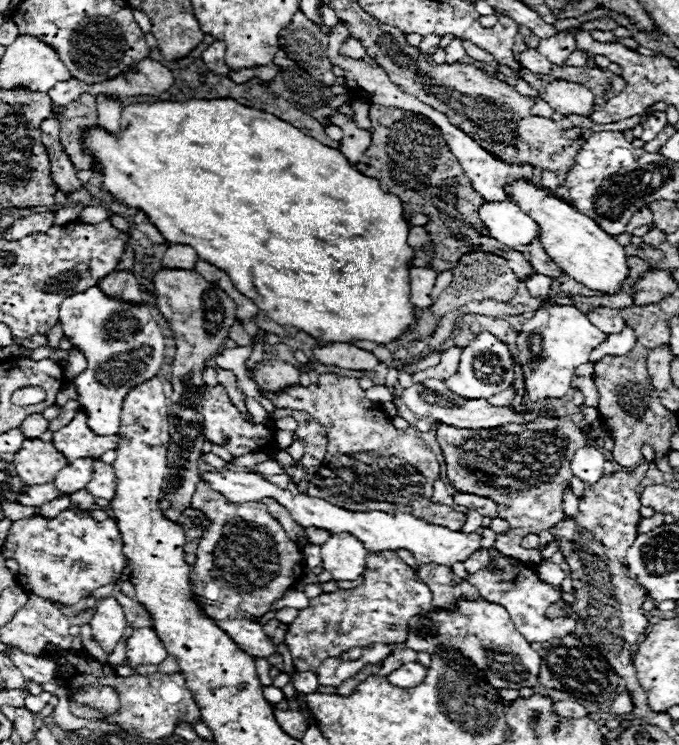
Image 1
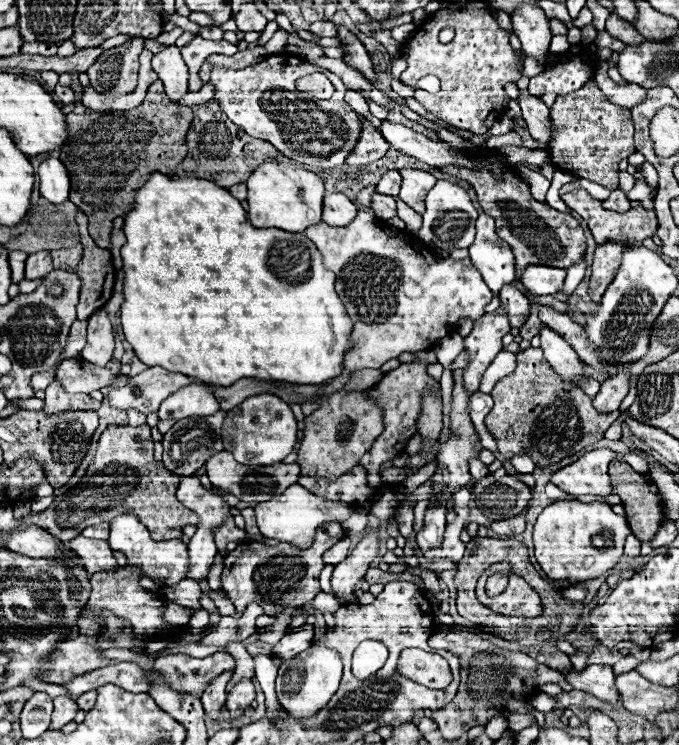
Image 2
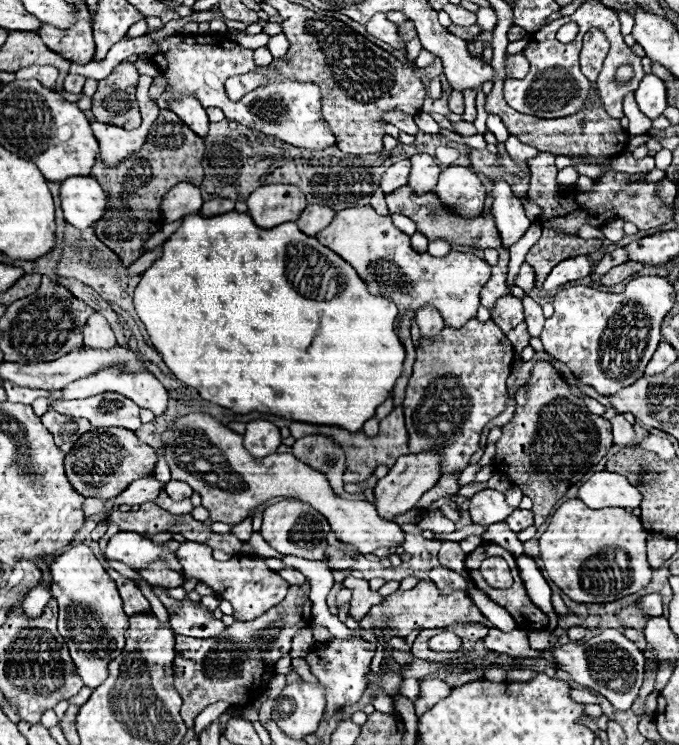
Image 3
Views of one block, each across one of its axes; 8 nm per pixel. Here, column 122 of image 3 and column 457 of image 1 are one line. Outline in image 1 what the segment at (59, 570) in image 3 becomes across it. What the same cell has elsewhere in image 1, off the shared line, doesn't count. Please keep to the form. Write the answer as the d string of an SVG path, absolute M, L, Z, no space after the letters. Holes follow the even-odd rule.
M478 598L474 602L458 602L456 612L434 610L430 614L418 614L418 618L410 618L408 622L408 640L404 642L404 646L416 652L432 654L436 646L446 646L442 638L450 638L450 642L454 642L454 646L458 646L458 650L462 650L466 658L470 658L480 670L486 670L490 684L498 690L534 688L538 684L542 658L516 630L502 606L494 606Z

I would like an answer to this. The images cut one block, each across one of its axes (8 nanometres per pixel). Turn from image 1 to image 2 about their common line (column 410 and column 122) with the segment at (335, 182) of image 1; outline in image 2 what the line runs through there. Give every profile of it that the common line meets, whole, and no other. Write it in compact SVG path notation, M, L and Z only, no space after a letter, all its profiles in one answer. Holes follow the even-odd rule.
M152 174L150 180L138 190L134 208L126 214L124 222L126 244L122 246L122 260L124 260L124 304L120 308L122 330L126 340L132 344L136 356L146 366L162 366L170 372L180 372L184 376L196 378L198 382L206 384L220 384L230 386L240 378L256 378L266 382L292 382L292 384L326 384L332 378L340 376L344 370L344 354L352 350L350 334L354 322L348 318L342 300L334 290L334 274L326 270L322 262L322 254L306 238L306 234L284 232L278 228L254 228L248 218L246 210L240 206L240 200L234 198L228 190L216 186L214 182L206 182L202 178L168 178L164 174Z

